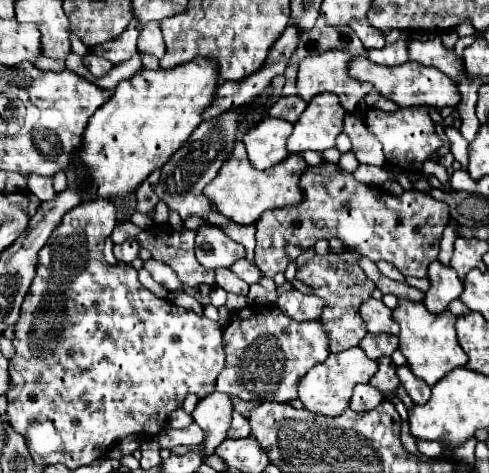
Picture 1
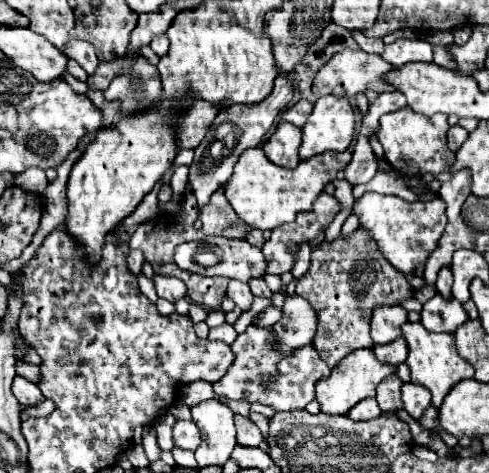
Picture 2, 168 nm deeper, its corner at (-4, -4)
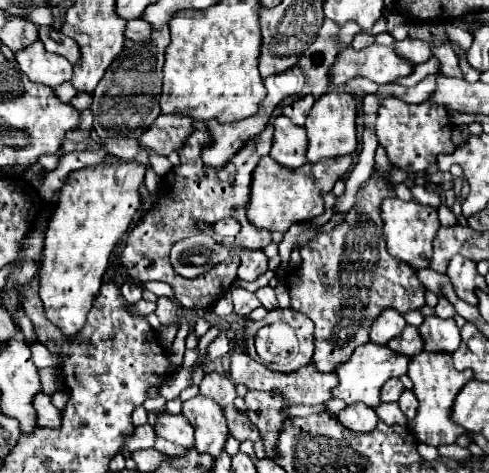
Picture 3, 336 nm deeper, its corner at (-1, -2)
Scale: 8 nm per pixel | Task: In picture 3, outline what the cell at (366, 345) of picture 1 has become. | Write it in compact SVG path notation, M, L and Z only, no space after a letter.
M405 326L403 334L395 340L391 340L387 344L391 350L395 350L397 354L407 354L407 356L415 356L423 350L423 338L419 334L419 330L415 326Z

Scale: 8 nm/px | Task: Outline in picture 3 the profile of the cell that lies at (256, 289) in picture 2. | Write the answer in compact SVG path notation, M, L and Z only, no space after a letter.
M271 286L259 288L255 294L257 294L257 298L261 300L261 304L263 304L267 310L275 310L275 308L279 308L279 304L277 304L277 298L275 298L275 290L273 290Z

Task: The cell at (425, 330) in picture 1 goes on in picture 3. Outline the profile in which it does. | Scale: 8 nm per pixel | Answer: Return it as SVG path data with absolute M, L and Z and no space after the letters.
M419 352L411 358L409 362L409 378L413 380L413 392L419 400L419 408L417 408L417 416L409 422L409 428L413 428L413 434L419 442L429 444L429 446L443 446L443 444L455 444L457 436L461 436L465 432L465 428L457 426L451 420L451 408L455 402L455 396L459 394L459 390L473 380L473 372L471 370L455 370L451 356L449 354L427 354L427 352Z

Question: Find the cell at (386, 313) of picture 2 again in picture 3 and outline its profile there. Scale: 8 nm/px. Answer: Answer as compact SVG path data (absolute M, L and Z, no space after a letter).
M385 310L371 326L371 342L387 344L391 338L397 338L403 332L405 324L405 318L397 310Z

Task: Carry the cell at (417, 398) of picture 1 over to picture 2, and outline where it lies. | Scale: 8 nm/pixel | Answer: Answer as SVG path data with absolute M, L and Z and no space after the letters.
M404 382L402 384L402 400L404 400L404 410L418 420L422 416L422 412L430 406L432 396L430 390L426 390L424 386L418 386L414 382Z

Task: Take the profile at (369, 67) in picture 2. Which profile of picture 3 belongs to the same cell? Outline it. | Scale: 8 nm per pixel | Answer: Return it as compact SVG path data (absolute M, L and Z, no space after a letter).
M371 44L363 50L345 48L339 52L335 66L331 68L331 84L343 86L347 80L363 76L377 84L389 84L401 76L409 76L413 64L403 60L393 46Z

